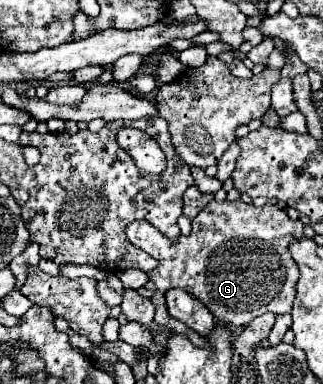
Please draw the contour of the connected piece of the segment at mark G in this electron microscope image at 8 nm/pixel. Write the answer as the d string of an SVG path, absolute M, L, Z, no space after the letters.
M238 199L238 201L220 201L220 203L210 201L192 221L192 233L188 237L182 235L174 243L146 221L130 223L126 229L126 235L142 251L158 259L160 265L148 273L150 281L156 285L158 291L166 293L174 287L180 287L188 291L190 295L198 297L198 301L210 309L210 313L216 317L218 323L244 327L252 319L264 313L274 313L274 315L290 313L292 301L296 295L296 281L300 273L298 273L298 265L294 263L288 251L288 245L294 239L302 239L302 229L304 229L304 223L300 219L296 221L290 219L286 211L280 209L278 205L266 203L264 207L254 207Z

